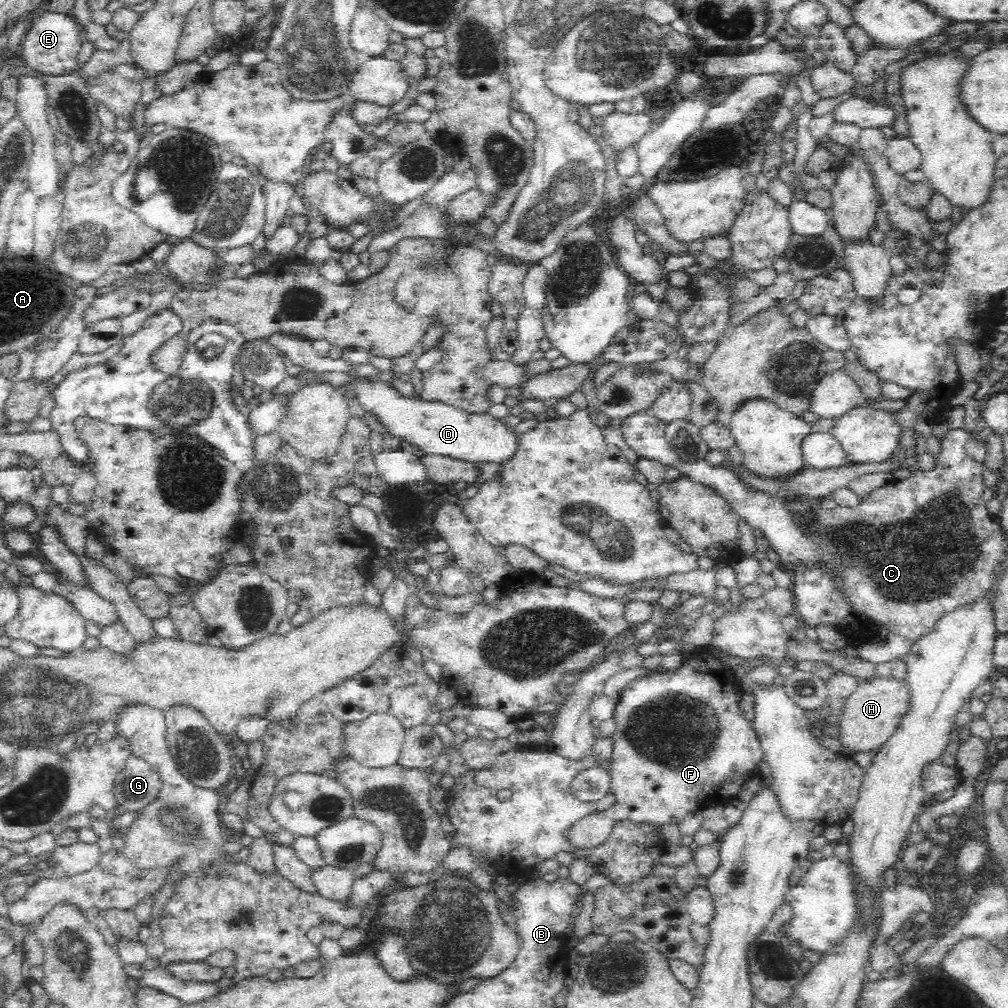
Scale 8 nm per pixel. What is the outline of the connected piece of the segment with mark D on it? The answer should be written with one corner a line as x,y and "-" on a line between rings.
359,379
359,382
361,383
357,389
357,395
362,406
365,406
366,410
373,412
381,420
381,423
386,425
392,437
405,439
408,443
416,445
419,450
424,451
426,455
439,455
469,463
502,464
514,458
516,452
518,452
520,437
516,436
516,431
508,426
503,418
495,418
490,413
470,414
454,406
426,402
418,398
403,397
396,389
380,381
367,383
363,379

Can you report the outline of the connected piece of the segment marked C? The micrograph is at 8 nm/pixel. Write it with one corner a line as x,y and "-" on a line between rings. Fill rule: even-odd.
640,411
627,416
620,428
624,441
639,458
661,462
665,467
671,465
694,482
714,489
731,504
740,518
763,531
774,557
789,565
800,562
804,564
808,560
827,560
829,564
841,568
847,576
849,601
854,608
877,624
893,624
897,628
896,633
900,633
900,636
896,636
892,631
891,640
884,642
892,654
908,650
906,644
900,644
902,638
908,638
912,642
920,634
928,632
936,618
940,618
940,614
981,596
990,584
990,572
1000,564
1002,535
998,533
996,520
986,511
986,501
982,497
985,488
982,472
985,465
966,456
965,443
969,437
964,429
948,429
940,452
934,457
936,459
933,470
913,471
908,478
888,482
867,494
856,508
836,507
820,510
813,533
806,535
798,525
792,525
788,511
782,507
778,496
747,488
732,471
724,467
710,466
705,460
682,466
682,462
669,450
665,440
665,426
666,422
650,412

